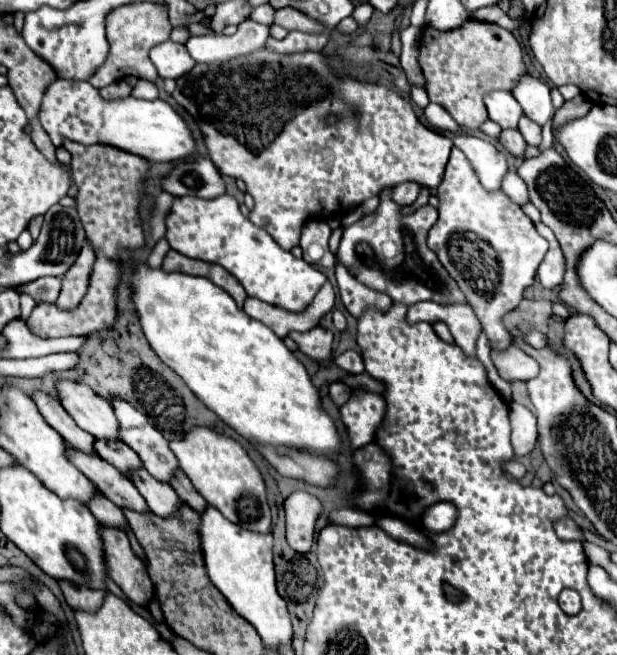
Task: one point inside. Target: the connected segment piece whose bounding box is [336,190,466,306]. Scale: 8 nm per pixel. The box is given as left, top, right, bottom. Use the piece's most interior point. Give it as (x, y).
(415, 274)

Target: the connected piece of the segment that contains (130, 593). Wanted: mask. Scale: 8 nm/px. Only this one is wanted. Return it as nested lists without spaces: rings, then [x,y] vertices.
[[[100,524],[100,534],[104,536],[104,560],[108,560],[108,576],[122,588],[124,596],[132,604],[146,606],[154,596],[154,586],[152,586],[152,580],[146,572],[144,562],[134,554],[130,540],[128,540],[128,534],[120,528],[104,528],[102,524]]]

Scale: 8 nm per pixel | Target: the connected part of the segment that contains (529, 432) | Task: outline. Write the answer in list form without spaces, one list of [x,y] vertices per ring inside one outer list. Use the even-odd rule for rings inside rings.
[[[516,402],[509,405],[509,420],[511,424],[511,444],[516,456],[526,456],[536,446],[536,418],[534,414]]]

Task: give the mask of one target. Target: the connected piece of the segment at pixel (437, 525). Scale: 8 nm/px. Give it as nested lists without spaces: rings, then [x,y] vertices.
[[[434,504],[426,514],[424,514],[424,526],[428,530],[448,530],[454,524],[456,508],[452,504]]]

